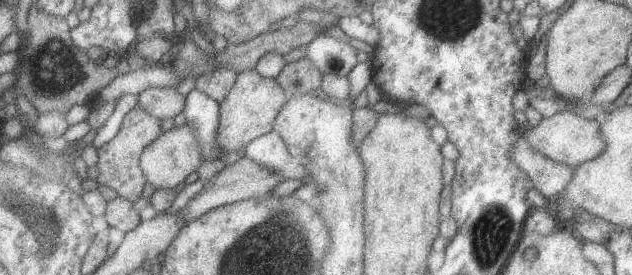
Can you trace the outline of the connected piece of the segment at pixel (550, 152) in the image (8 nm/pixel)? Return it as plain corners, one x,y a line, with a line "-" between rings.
560,111
553,116
542,119
536,127
525,133
527,141
534,150
571,167
577,167
586,161
600,156
607,147
600,130
601,120
585,119
572,111

